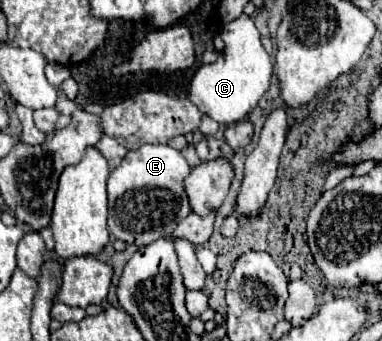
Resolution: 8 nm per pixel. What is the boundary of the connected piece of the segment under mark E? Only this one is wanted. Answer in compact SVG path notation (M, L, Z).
M143 144L127 152L121 164L107 178L109 194L109 232L135 246L145 246L157 238L171 236L175 226L191 212L183 188L185 176L191 166L183 154L167 144Z

